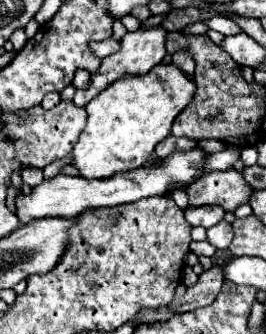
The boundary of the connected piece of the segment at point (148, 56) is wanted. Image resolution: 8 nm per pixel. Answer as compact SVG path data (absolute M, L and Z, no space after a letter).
M140 26L138 30L134 30L134 32L126 32L126 36L122 38L122 48L116 52L116 54L112 54L112 56L108 56L108 58L104 58L102 60L102 66L92 74L92 80L90 80L90 88L88 90L76 90L76 94L74 94L74 104L76 106L86 106L96 94L100 94L106 86L110 86L114 80L120 80L124 74L146 74L152 66L156 66L156 64L160 64L162 62L162 58L166 56L166 30L162 28L162 26L148 26L148 28L144 28L144 26Z

